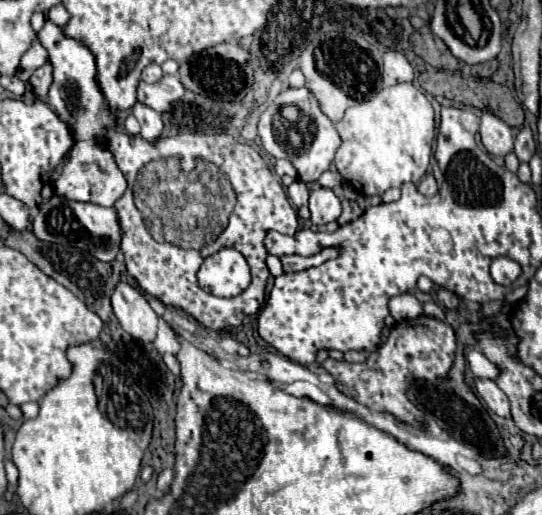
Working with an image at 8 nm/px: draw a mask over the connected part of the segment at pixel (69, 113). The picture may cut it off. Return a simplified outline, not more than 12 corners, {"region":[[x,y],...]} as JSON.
{"region":[[46,20],[46,104],[76,134],[58,196],[114,206],[126,192],[96,58]]}

